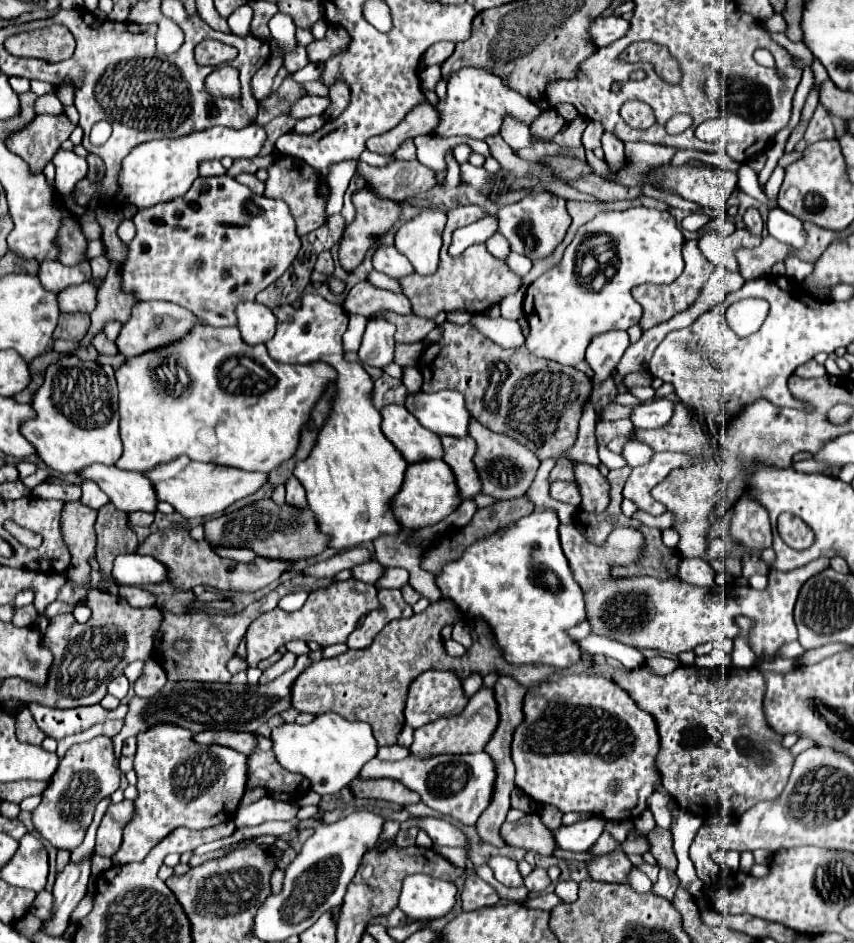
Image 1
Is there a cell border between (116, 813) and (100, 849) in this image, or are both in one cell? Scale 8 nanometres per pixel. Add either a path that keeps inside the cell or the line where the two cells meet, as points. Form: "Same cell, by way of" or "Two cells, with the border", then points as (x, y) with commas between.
Same cell, by way of (116, 826)

